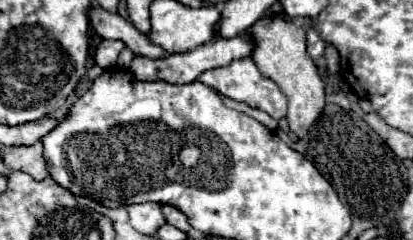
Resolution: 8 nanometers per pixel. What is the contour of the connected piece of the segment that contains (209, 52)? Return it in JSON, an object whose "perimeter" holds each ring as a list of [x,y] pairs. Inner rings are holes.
{"perimeter":[[[239,34],[235,38],[213,38],[209,44],[201,44],[199,48],[185,52],[185,54],[169,54],[163,60],[147,60],[145,56],[135,56],[129,70],[135,74],[137,80],[165,80],[171,84],[189,84],[195,82],[205,70],[227,66],[233,60],[241,60],[245,56],[251,56],[253,42],[249,34]]]}

